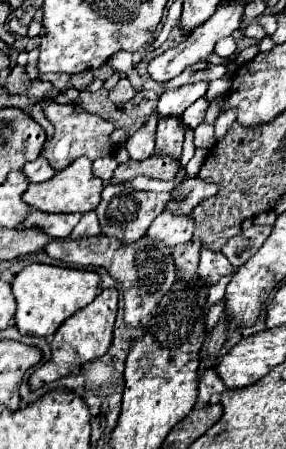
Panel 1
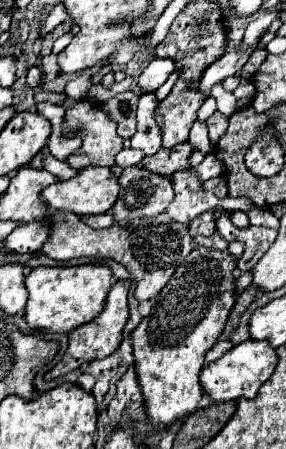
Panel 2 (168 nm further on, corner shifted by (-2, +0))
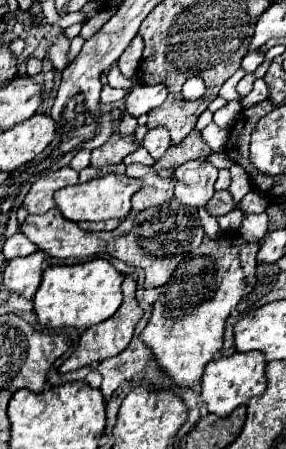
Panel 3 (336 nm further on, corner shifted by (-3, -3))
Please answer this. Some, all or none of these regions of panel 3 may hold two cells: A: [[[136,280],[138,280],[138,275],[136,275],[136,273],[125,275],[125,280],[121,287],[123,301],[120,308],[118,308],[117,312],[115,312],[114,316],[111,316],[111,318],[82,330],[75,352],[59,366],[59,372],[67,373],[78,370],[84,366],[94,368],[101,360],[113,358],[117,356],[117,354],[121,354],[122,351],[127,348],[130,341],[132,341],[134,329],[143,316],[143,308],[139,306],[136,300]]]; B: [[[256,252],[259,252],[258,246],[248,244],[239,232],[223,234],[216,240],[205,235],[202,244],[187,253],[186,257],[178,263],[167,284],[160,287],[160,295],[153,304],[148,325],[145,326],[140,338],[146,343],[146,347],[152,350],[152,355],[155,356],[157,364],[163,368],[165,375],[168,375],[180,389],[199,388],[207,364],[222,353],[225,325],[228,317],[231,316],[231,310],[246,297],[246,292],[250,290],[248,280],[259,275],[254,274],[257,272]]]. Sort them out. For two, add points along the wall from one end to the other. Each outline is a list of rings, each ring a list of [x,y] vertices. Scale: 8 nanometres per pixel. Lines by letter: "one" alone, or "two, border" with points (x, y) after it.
A: one
B: one

